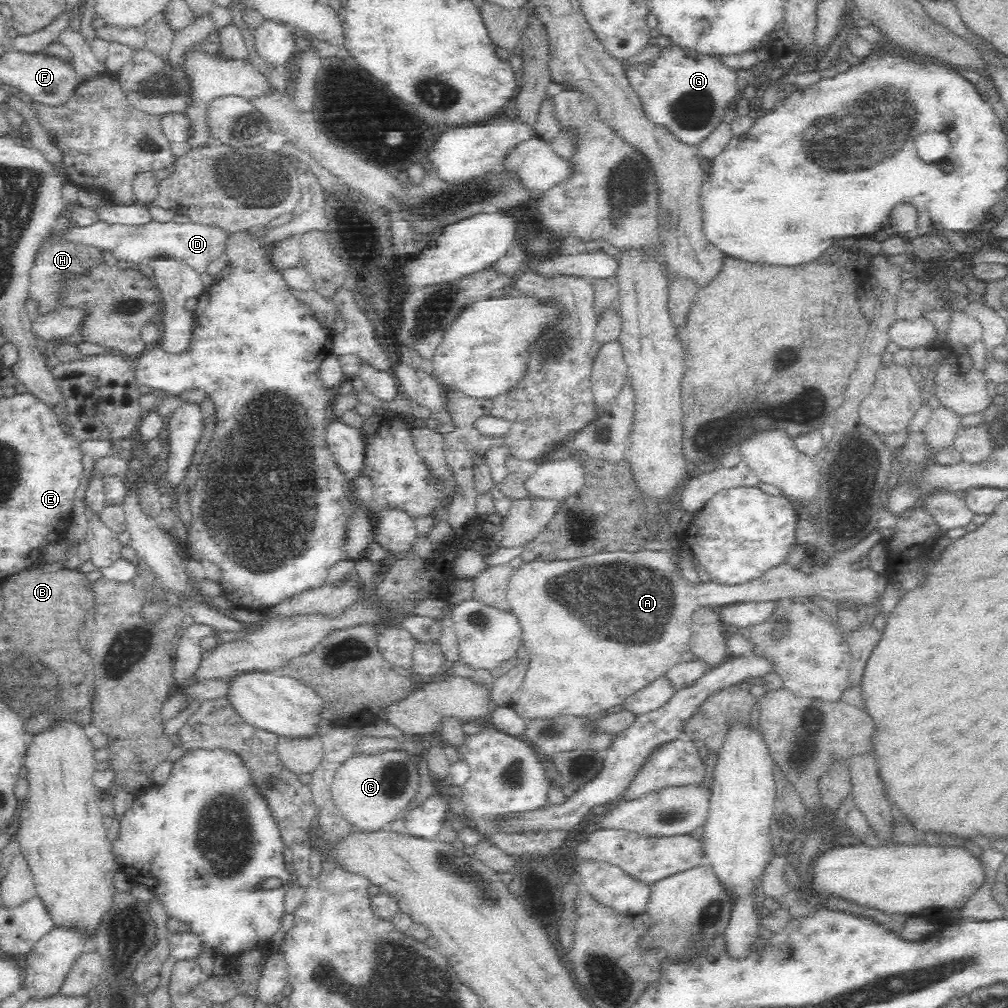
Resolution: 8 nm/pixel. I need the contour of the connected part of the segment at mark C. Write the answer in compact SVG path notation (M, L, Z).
M387 750L386 752L374 756L354 756L346 760L331 784L332 798L336 810L342 815L345 821L348 821L356 829L364 832L380 831L390 827L390 824L396 820L396 816L410 804L410 801L419 788L418 765L412 762L404 751Z

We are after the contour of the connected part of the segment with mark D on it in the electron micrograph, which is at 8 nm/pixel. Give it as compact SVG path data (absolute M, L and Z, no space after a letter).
M98 221L92 226L74 229L72 237L77 242L89 242L94 246L100 246L111 255L115 262L133 263L138 267L142 262L147 262L154 257L166 257L182 261L192 267L196 272L205 276L207 266L216 258L220 258L227 249L230 232L220 225L188 222L157 222L152 221L144 225L115 224Z

